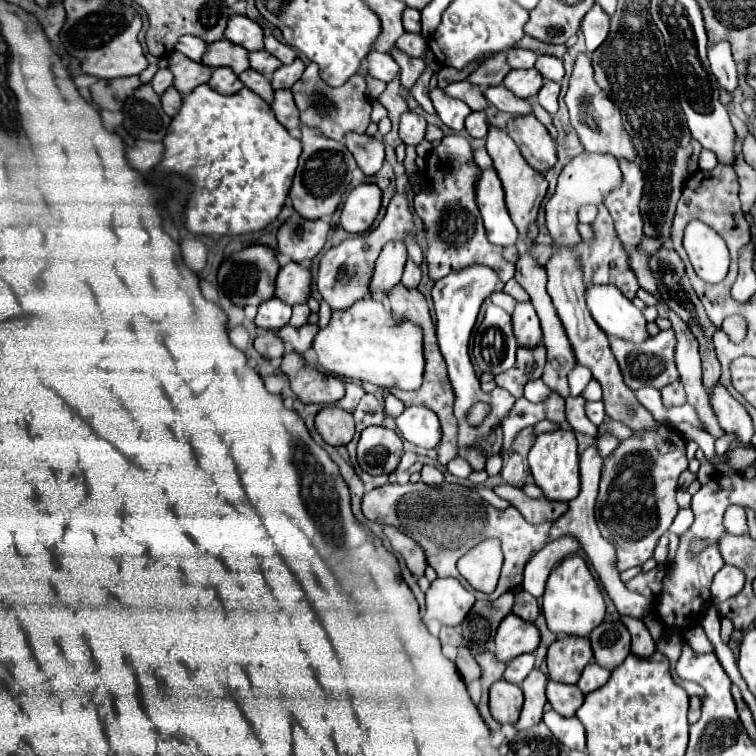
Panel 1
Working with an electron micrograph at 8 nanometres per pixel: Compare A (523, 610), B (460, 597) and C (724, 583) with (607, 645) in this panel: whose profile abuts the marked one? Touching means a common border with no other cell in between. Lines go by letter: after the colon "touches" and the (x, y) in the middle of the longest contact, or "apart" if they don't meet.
A: apart
B: apart
C: apart

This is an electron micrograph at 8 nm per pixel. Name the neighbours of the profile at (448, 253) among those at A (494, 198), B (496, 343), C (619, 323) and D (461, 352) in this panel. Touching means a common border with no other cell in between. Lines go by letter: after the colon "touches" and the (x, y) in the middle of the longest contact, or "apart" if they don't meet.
A: touches (481, 215)
B: apart
C: apart
D: touches (474, 263)

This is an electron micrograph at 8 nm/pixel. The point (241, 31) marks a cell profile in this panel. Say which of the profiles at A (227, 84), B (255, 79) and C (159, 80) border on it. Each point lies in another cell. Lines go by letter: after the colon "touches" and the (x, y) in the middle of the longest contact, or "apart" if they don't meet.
A: apart
B: apart
C: apart

